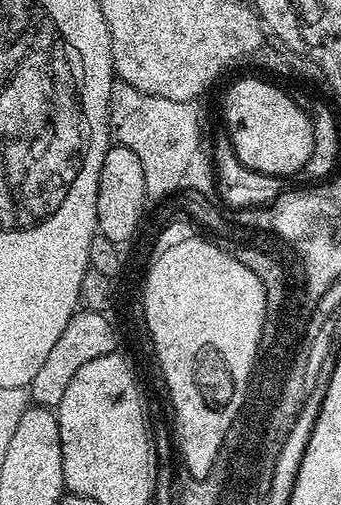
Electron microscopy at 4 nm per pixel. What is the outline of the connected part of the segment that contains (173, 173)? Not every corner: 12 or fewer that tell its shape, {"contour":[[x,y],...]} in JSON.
{"contour":[[111,83],[111,137],[171,196],[196,163],[195,102]]}

